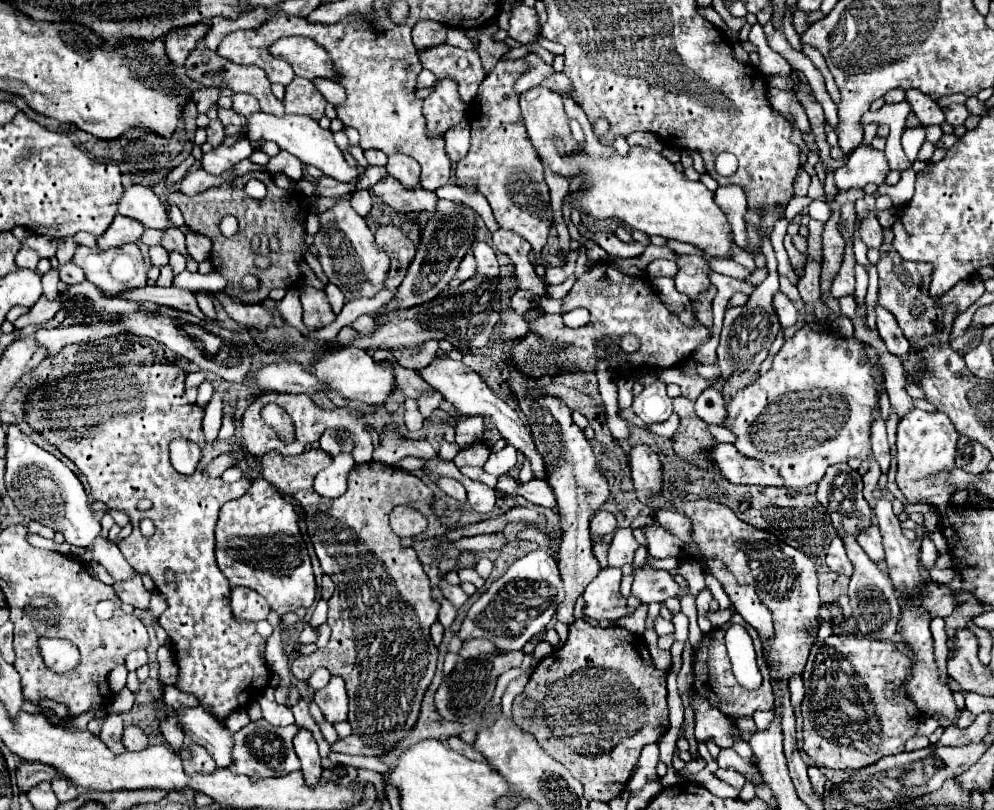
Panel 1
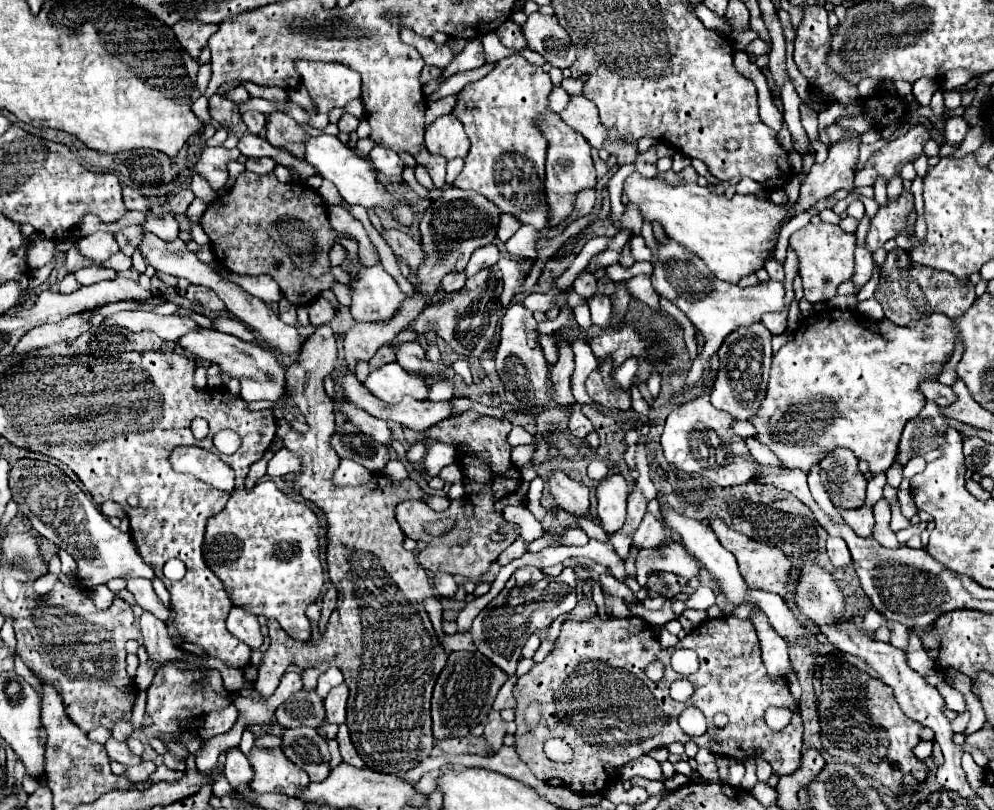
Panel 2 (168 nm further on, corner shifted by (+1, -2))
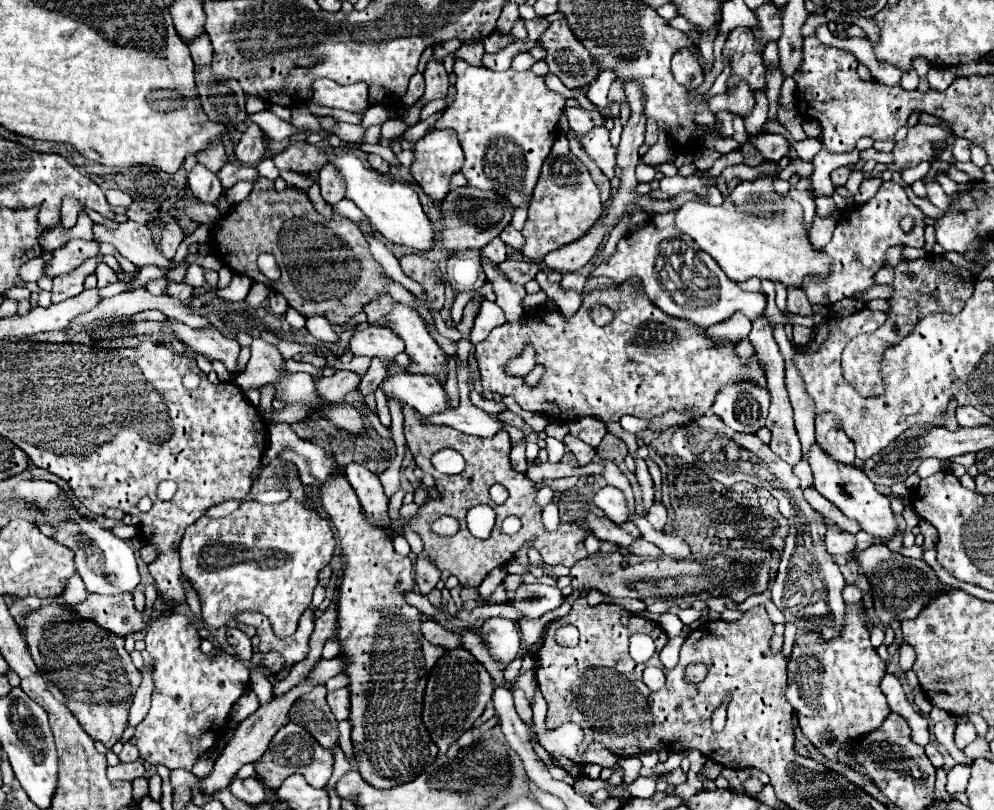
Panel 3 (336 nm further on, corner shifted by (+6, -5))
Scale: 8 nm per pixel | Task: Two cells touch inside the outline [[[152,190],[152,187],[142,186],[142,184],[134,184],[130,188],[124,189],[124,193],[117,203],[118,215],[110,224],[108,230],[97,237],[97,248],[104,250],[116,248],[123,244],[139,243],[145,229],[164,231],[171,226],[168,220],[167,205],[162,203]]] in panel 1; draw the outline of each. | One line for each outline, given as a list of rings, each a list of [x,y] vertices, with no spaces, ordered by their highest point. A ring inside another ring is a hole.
[[[134,184],[124,189],[117,203],[118,213],[138,220],[145,229],[164,231],[171,226],[167,205],[152,191],[152,187]]]
[[[118,213],[112,224],[108,227],[108,230],[97,237],[97,248],[104,250],[116,248],[123,244],[139,243],[140,237],[144,232],[144,224]]]

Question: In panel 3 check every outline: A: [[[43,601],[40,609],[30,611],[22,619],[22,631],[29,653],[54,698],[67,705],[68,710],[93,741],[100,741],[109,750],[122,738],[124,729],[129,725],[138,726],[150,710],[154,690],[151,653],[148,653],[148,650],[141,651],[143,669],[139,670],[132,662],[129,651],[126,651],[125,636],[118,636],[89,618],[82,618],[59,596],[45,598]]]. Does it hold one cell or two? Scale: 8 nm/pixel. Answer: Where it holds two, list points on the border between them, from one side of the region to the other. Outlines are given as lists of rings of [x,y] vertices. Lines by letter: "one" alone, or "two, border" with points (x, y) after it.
A: two, border (141, 670), (140, 681), (132, 695), (131, 704), (128, 709), (127, 722), (129, 724)

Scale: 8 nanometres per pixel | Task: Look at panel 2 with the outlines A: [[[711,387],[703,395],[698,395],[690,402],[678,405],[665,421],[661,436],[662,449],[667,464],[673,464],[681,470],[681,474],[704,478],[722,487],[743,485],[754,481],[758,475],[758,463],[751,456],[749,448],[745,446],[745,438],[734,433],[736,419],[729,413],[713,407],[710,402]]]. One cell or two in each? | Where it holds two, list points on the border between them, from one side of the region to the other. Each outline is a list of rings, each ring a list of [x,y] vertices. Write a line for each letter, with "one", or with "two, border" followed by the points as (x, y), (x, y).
A: one

